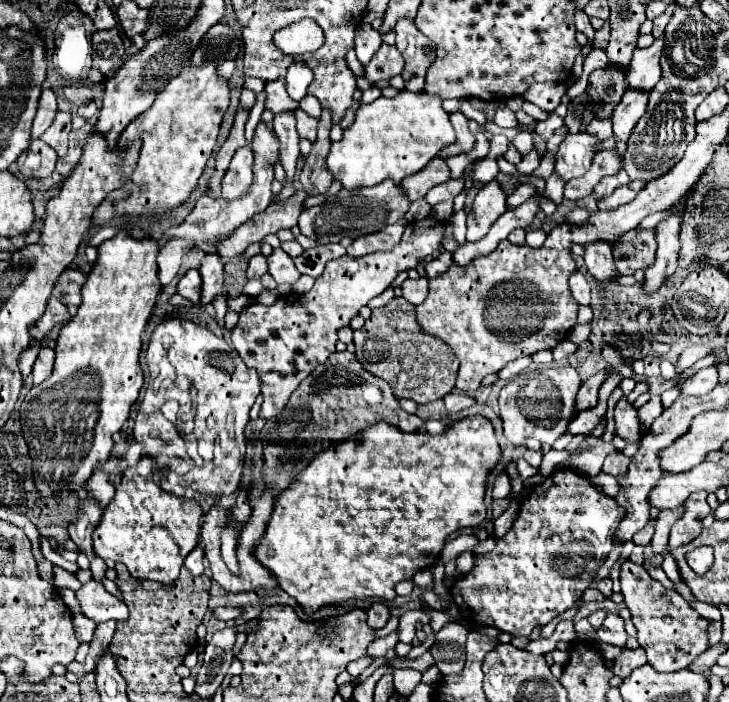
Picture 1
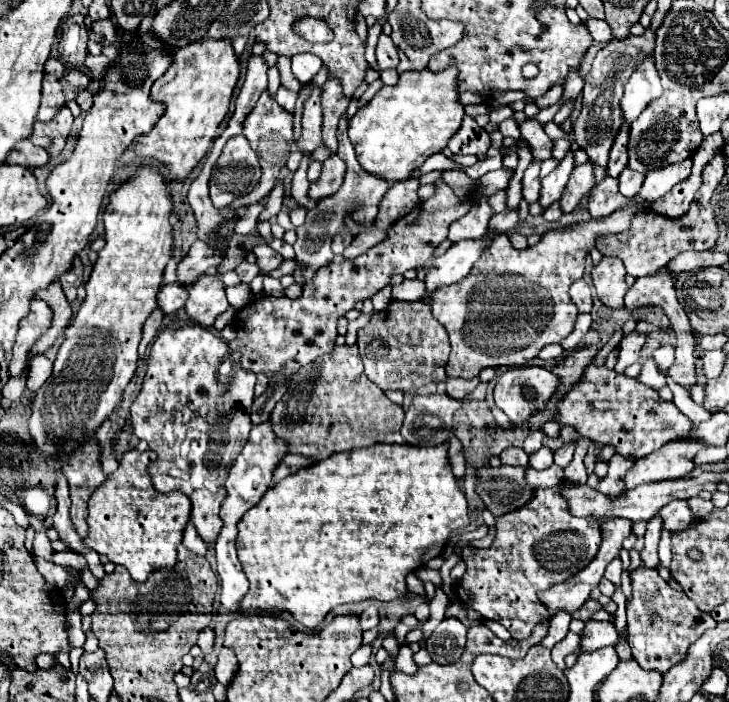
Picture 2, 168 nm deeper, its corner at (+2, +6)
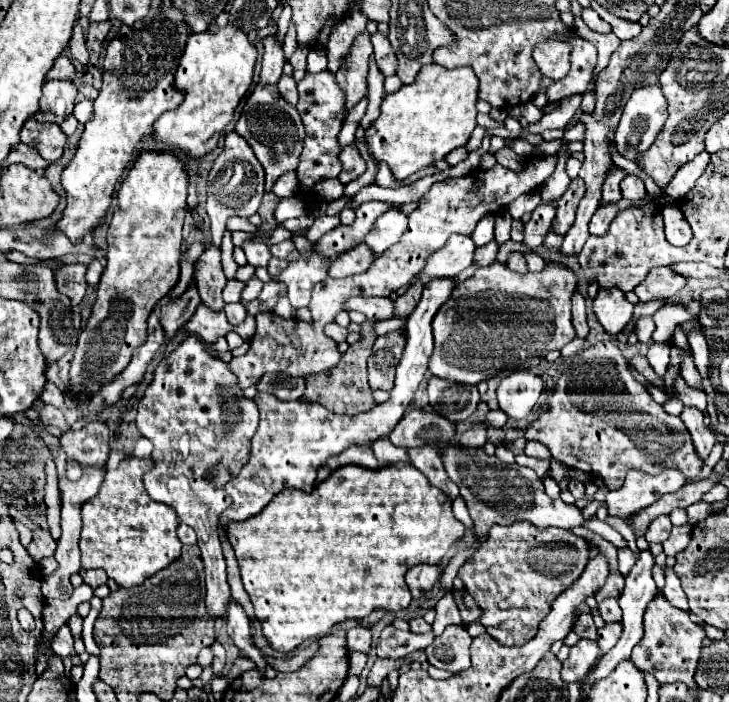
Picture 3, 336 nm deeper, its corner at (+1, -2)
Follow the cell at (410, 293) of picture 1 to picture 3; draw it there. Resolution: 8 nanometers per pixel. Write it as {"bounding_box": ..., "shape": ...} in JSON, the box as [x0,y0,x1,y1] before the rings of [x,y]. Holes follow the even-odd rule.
{"bounding_box":[344,297,394,321],"shape":[[[352,297],[344,311],[360,311],[366,317],[382,321],[394,315],[394,301],[388,297]]]}

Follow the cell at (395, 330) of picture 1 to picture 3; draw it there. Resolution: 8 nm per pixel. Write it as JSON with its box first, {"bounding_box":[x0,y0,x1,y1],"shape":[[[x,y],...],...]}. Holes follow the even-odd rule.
{"bounding_box":[368,329,406,391],"shape":[[[402,329],[380,337],[368,359],[368,379],[372,389],[390,391],[394,385],[394,371],[402,357],[406,335]]]}

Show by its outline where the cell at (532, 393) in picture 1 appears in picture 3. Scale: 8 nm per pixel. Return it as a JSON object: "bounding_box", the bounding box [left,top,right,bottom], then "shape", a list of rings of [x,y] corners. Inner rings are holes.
{"bounding_box":[498,371,544,419],"shape":[[[514,371],[502,379],[498,387],[498,403],[500,409],[512,419],[524,419],[536,405],[544,383],[538,375],[528,371]]]}

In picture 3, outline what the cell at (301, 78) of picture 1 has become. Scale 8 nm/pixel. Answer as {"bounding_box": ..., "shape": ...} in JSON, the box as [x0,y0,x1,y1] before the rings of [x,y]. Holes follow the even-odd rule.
{"bounding_box":[308,49,326,73],"shape":[[[310,49],[308,53],[308,73],[320,73],[326,69],[326,51]]]}

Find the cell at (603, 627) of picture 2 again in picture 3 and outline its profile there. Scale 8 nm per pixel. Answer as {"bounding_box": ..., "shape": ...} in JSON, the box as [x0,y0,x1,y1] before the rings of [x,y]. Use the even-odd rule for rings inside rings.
{"bounding_box":[560,639,598,683],"shape":[[[580,639],[576,645],[570,647],[570,655],[568,659],[562,663],[562,671],[560,671],[560,677],[566,681],[566,683],[572,683],[572,681],[580,681],[588,671],[590,667],[594,665],[596,657],[598,657],[598,643],[596,641],[588,641],[588,639]]]}

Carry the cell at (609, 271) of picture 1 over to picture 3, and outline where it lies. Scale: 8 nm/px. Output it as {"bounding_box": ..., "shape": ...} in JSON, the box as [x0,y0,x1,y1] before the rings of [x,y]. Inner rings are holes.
{"bounding_box":[594,289,634,335],"shape":[[[600,289],[594,299],[594,315],[608,335],[620,333],[632,319],[634,305],[626,301],[620,289]]]}

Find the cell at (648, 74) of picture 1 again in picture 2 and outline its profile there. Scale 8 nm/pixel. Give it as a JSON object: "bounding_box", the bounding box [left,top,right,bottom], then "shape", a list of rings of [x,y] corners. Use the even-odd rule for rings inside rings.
{"bounding_box":[621,57,663,123],"shape":[[[645,57],[645,61],[639,63],[639,69],[629,77],[625,85],[625,95],[621,99],[623,117],[627,123],[635,121],[639,113],[649,105],[651,99],[659,97],[663,93],[659,73],[655,69],[653,57]]]}

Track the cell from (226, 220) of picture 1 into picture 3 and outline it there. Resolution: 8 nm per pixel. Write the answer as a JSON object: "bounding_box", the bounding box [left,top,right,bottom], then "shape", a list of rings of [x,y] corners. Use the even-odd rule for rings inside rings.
{"bounding_box":[236,85,304,191],"shape":[[[256,85],[252,95],[246,99],[242,115],[236,123],[236,133],[248,139],[250,147],[254,149],[258,161],[264,165],[266,171],[266,191],[272,189],[274,181],[288,173],[294,171],[298,165],[298,157],[302,153],[302,135],[304,135],[304,125],[300,121],[300,115],[294,105],[288,105],[276,89],[276,85]],[[256,135],[256,137],[254,137]],[[264,135],[264,137],[260,137]],[[274,135],[274,137],[268,137]],[[266,139],[266,141],[262,141]]]}

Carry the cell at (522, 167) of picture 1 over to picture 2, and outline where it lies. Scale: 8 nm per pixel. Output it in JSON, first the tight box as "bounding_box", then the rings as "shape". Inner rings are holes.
{"bounding_box":[489,187,507,213],"shape":[[[507,187],[505,189],[499,189],[499,193],[491,195],[489,197],[489,203],[491,203],[491,207],[493,207],[495,213],[501,213],[503,209],[507,209]]]}

